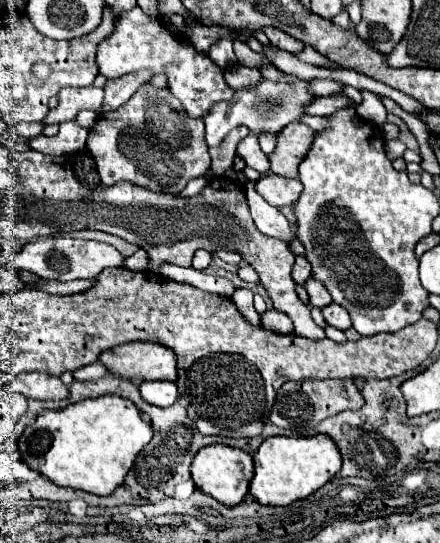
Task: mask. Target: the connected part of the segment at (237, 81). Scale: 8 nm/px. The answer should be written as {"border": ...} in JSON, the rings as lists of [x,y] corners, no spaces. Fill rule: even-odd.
{"border":[[[242,65],[228,67],[224,73],[226,73],[226,81],[232,89],[254,87],[262,79],[262,73],[258,69],[248,69],[248,67],[242,67]]]}

